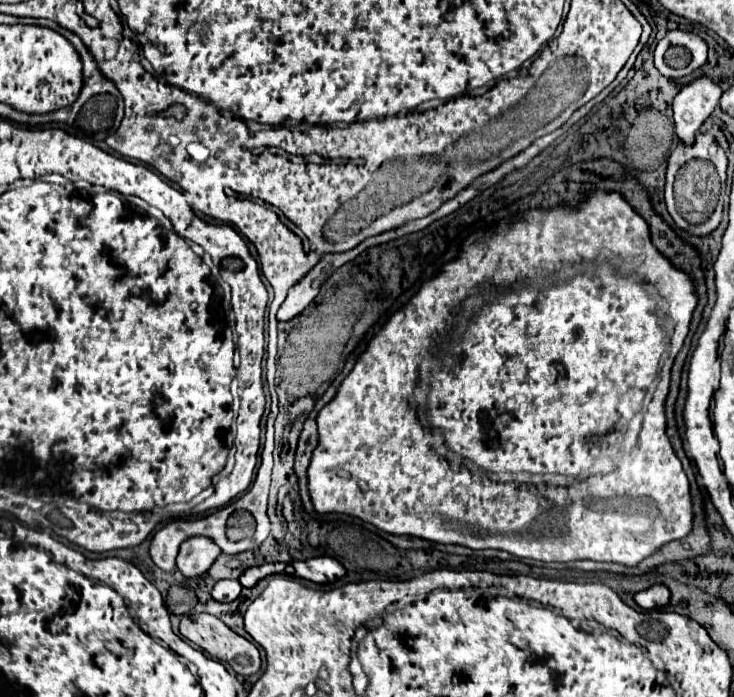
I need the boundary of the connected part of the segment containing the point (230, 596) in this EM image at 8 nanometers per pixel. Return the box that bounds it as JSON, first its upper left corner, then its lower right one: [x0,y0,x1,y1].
[211,580,243,602]

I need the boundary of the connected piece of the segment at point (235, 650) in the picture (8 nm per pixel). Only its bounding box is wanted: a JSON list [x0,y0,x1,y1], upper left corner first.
[179,614,261,676]

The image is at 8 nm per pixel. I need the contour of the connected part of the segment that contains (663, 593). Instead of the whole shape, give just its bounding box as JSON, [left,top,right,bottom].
[635,584,669,610]

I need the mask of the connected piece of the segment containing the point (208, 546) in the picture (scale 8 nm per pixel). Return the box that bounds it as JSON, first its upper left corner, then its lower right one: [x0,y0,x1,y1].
[177,538,219,578]

